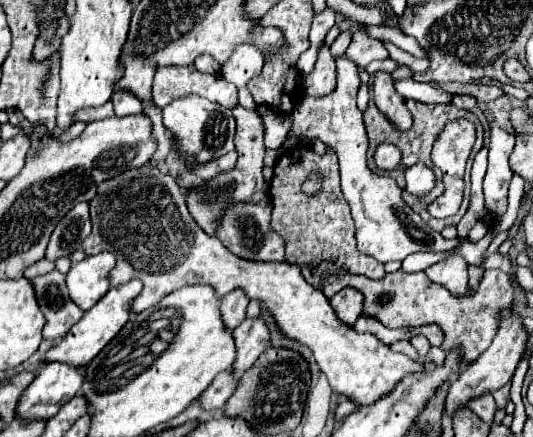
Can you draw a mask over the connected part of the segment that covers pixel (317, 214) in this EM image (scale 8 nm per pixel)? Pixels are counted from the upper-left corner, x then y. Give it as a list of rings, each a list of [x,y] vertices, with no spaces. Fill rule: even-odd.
[[[310,145],[284,149],[274,167],[270,201],[274,207],[272,229],[286,241],[286,261],[300,265],[304,279],[312,287],[322,291],[322,279],[340,271],[366,275],[370,279],[382,279],[386,275],[382,263],[378,263],[374,257],[358,253],[356,249],[354,221],[340,189],[338,159],[336,155],[332,155],[330,147],[324,155],[318,155]],[[314,169],[320,169],[320,173],[324,173],[324,191],[318,197],[306,197],[302,193],[302,183]]]

